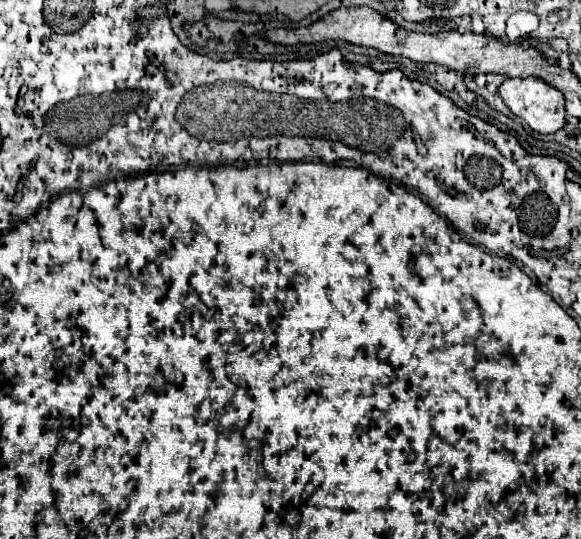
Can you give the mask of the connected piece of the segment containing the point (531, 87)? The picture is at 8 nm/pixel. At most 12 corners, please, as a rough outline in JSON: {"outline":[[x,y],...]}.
{"outline":[[507,78],[499,96],[535,132],[565,126],[565,98],[537,78]]}

